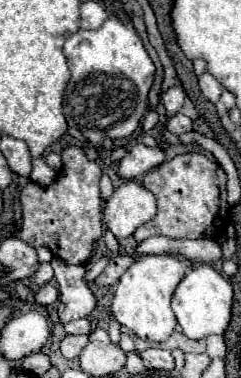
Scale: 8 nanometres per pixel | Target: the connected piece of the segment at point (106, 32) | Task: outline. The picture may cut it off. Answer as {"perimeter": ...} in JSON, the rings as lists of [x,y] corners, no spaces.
{"perimeter":[[[109,17],[101,29],[79,29],[65,41],[63,55],[71,71],[71,81],[63,99],[67,125],[79,129],[97,149],[107,137],[129,137],[147,113],[147,93],[155,81],[155,65],[133,24]]]}

